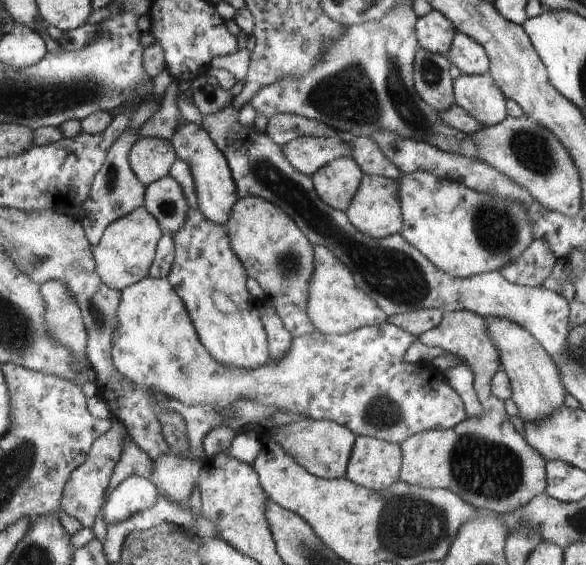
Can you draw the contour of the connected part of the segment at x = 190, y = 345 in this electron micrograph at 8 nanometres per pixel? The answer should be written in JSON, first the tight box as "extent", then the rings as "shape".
{"extent":[112,276,468,446],"shape":[[[149,276],[144,278],[141,282],[127,287],[122,291],[122,301],[120,302],[118,310],[118,330],[114,336],[112,358],[114,365],[124,377],[129,379],[139,388],[152,389],[155,395],[166,400],[177,399],[183,401],[188,407],[199,405],[231,407],[243,399],[254,399],[263,405],[275,407],[276,409],[281,410],[281,412],[298,412],[299,414],[304,414],[309,419],[338,422],[340,425],[346,426],[349,430],[352,430],[357,437],[373,437],[400,446],[408,438],[411,438],[416,434],[425,431],[454,429],[468,418],[466,404],[464,403],[462,396],[448,383],[447,376],[443,370],[437,369],[431,362],[407,362],[407,350],[411,350],[413,340],[418,338],[389,322],[379,326],[363,327],[362,329],[354,330],[346,335],[326,335],[321,331],[315,330],[315,332],[311,334],[293,337],[290,349],[288,350],[288,353],[284,354],[284,357],[276,359],[270,356],[268,362],[264,365],[254,369],[240,369],[239,367],[226,365],[216,361],[216,358],[211,354],[211,351],[207,350],[207,347],[202,343],[202,339],[199,338],[198,330],[195,328],[186,304],[179,296],[179,293],[174,289],[169,278],[156,279],[155,277]]]}

